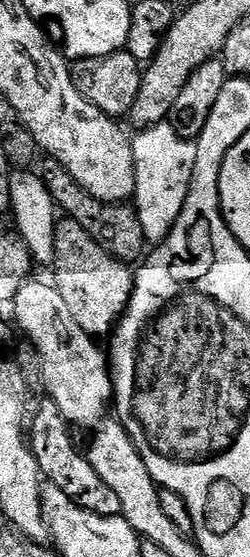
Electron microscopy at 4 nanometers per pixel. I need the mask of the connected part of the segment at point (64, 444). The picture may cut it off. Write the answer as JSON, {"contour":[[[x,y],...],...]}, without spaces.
{"contour":[[[43,400],[39,411],[35,414],[35,419],[32,422],[30,419],[29,422],[29,445],[35,453],[40,475],[50,485],[61,488],[61,492],[65,492],[65,496],[69,496],[69,500],[73,500],[81,508],[106,518],[120,517],[121,499],[117,496],[117,492],[113,492],[113,488],[106,486],[101,476],[93,472],[86,453],[75,447],[70,432],[72,433],[69,423],[61,416],[57,404]]]}

